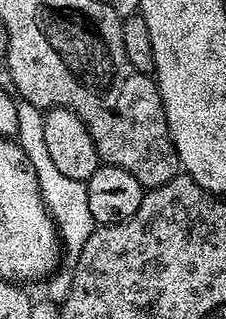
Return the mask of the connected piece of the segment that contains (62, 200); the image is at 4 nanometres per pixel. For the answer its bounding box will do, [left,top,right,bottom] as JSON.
[16,99,95,254]

